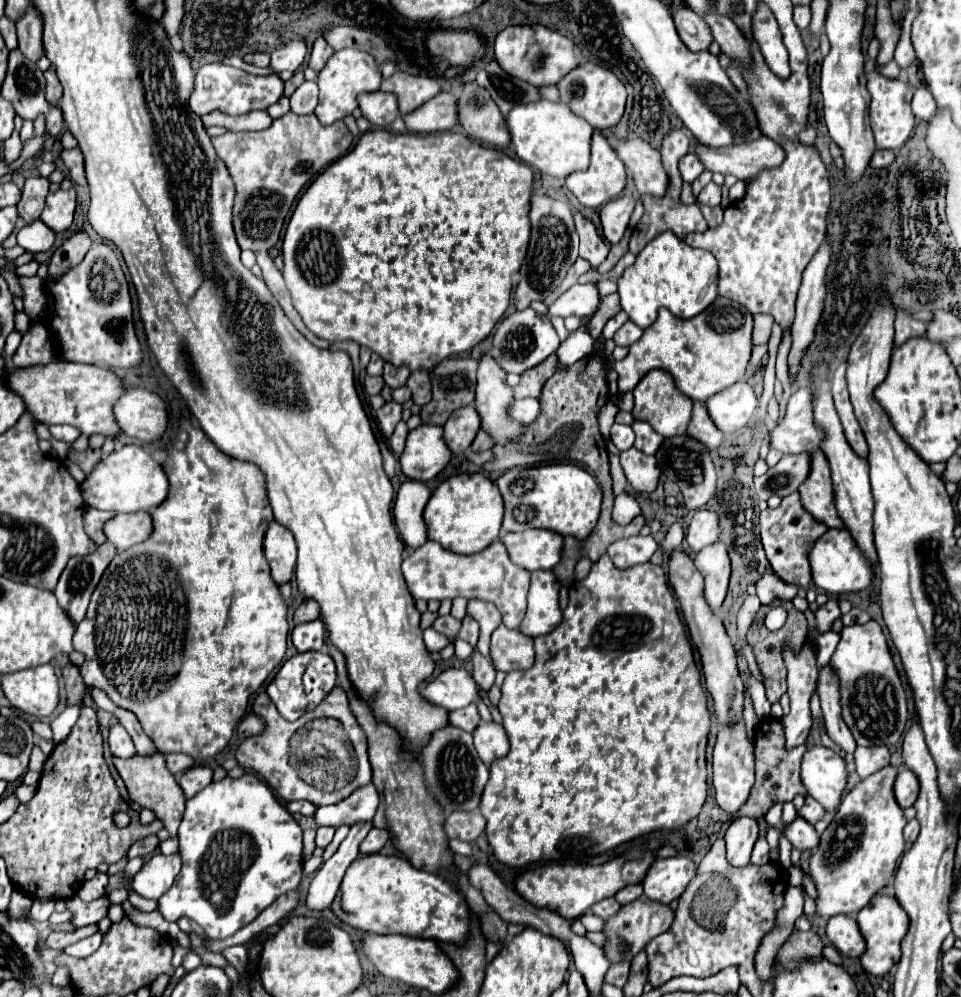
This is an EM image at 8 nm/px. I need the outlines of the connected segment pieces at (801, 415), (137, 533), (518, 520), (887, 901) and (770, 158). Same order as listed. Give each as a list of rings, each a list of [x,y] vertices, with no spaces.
[[[802,387],[792,393],[784,419],[770,431],[770,445],[782,453],[802,453],[820,447],[824,431],[814,425],[812,389]]]
[[[146,511],[136,513],[118,513],[104,525],[106,539],[118,549],[124,551],[136,543],[142,543],[152,533],[152,519]]]
[[[564,463],[564,465],[536,465],[536,467],[514,467],[504,471],[498,479],[498,489],[502,493],[506,511],[504,511],[504,531],[524,531],[528,527],[540,527],[540,529],[550,529],[556,533],[562,533],[564,537],[574,537],[578,541],[584,541],[588,533],[596,527],[598,515],[600,515],[600,503],[602,503],[602,489],[596,485],[594,477],[584,471],[578,465]]]
[[[876,893],[876,897],[872,897],[872,901],[860,909],[858,913],[858,925],[862,931],[862,937],[866,941],[866,951],[860,957],[860,963],[864,967],[866,973],[870,975],[886,975],[900,959],[900,941],[904,939],[906,931],[908,931],[908,915],[904,913],[904,909],[900,907],[900,903],[896,901],[894,895],[888,893]]]
[[[760,137],[758,141],[744,145],[730,145],[726,149],[710,149],[704,145],[696,147],[706,169],[734,175],[740,181],[754,179],[760,171],[774,169],[784,161],[784,149],[770,137]]]

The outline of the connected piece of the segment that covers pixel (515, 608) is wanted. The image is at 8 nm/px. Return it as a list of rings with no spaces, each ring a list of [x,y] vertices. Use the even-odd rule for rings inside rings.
[[[428,541],[402,561],[402,573],[414,599],[484,599],[500,609],[502,621],[508,629],[516,629],[526,615],[530,573],[510,561],[506,547],[500,541],[490,543],[484,551],[474,555],[458,555],[446,551],[440,543]]]

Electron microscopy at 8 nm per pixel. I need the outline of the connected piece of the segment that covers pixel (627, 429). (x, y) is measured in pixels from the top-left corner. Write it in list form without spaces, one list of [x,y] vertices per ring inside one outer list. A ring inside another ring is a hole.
[[[614,423],[612,425],[612,435],[610,435],[610,441],[620,449],[620,451],[626,451],[634,445],[634,431],[630,425],[618,425]]]

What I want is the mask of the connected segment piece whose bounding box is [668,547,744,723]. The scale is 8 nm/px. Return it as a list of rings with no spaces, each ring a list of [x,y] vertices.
[[[678,547],[670,551],[668,581],[674,587],[674,593],[680,601],[682,615],[684,615],[684,621],[688,625],[692,643],[698,647],[698,651],[702,655],[702,671],[706,677],[706,689],[714,699],[716,717],[720,723],[734,721],[736,717],[742,715],[742,709],[744,709],[744,693],[742,693],[744,685],[742,685],[742,679],[740,679],[740,673],[736,667],[734,645],[732,645],[732,639],[728,637],[728,633],[724,631],[722,621],[712,613],[712,609],[704,597],[704,579],[700,575],[700,571],[696,569],[692,557]]]

